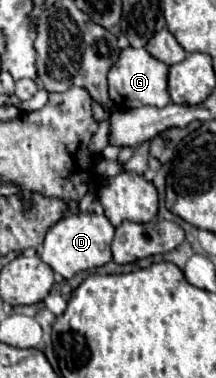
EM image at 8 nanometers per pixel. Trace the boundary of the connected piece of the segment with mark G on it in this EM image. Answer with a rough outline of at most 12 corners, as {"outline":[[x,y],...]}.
{"outline":[[126,47],[108,73],[114,109],[166,107],[168,65]]}

